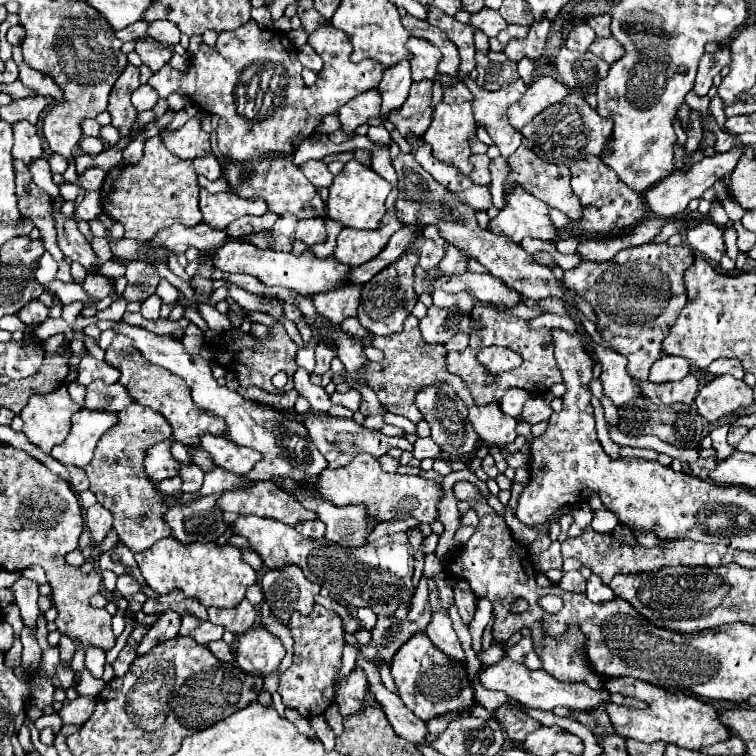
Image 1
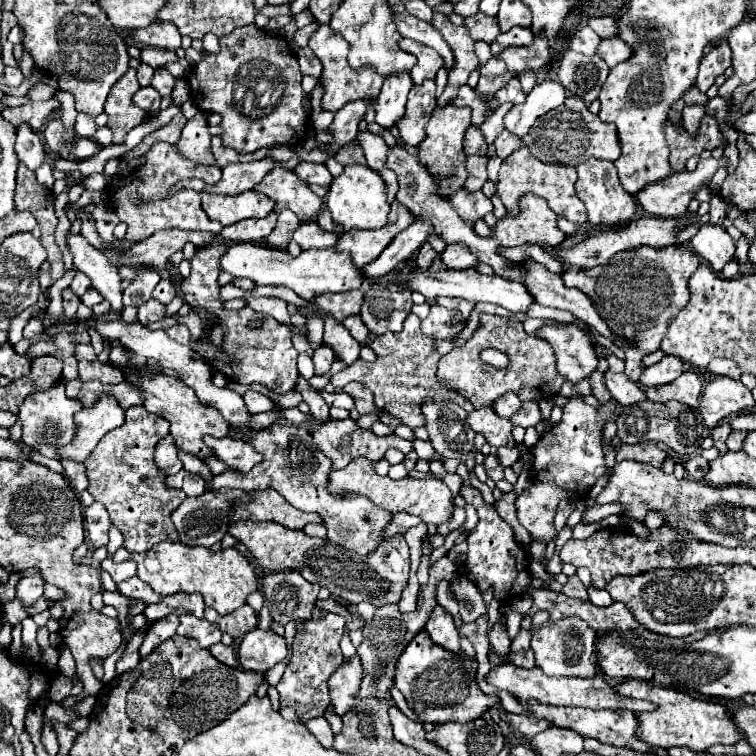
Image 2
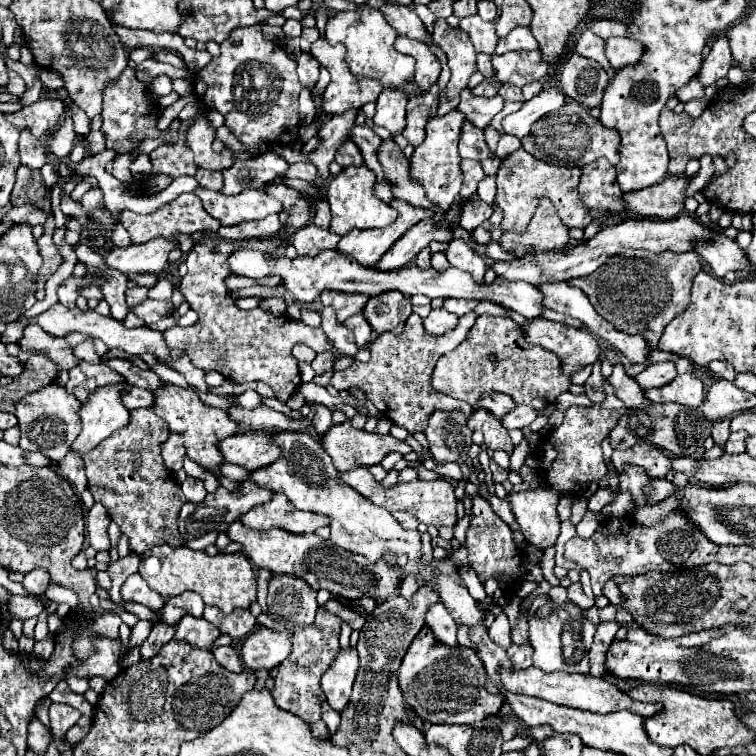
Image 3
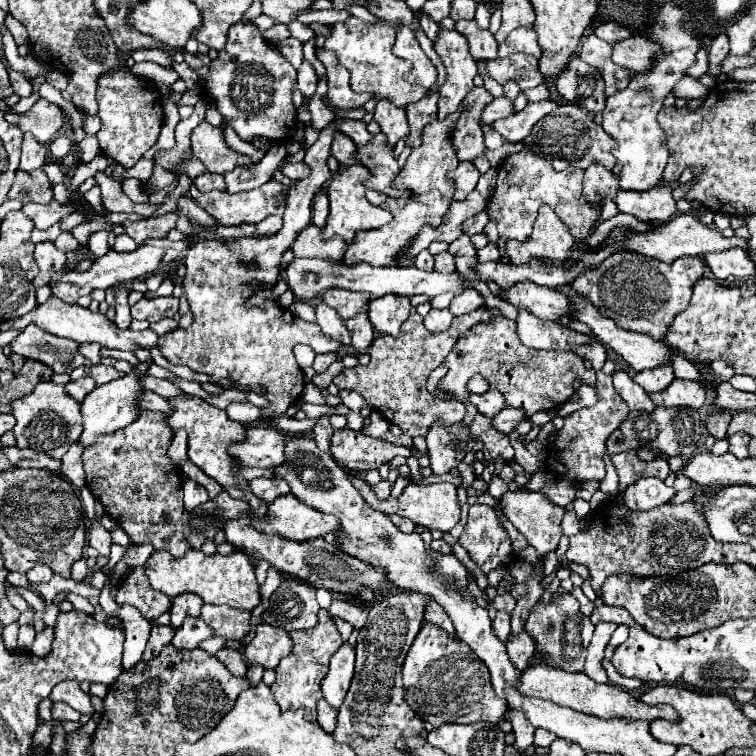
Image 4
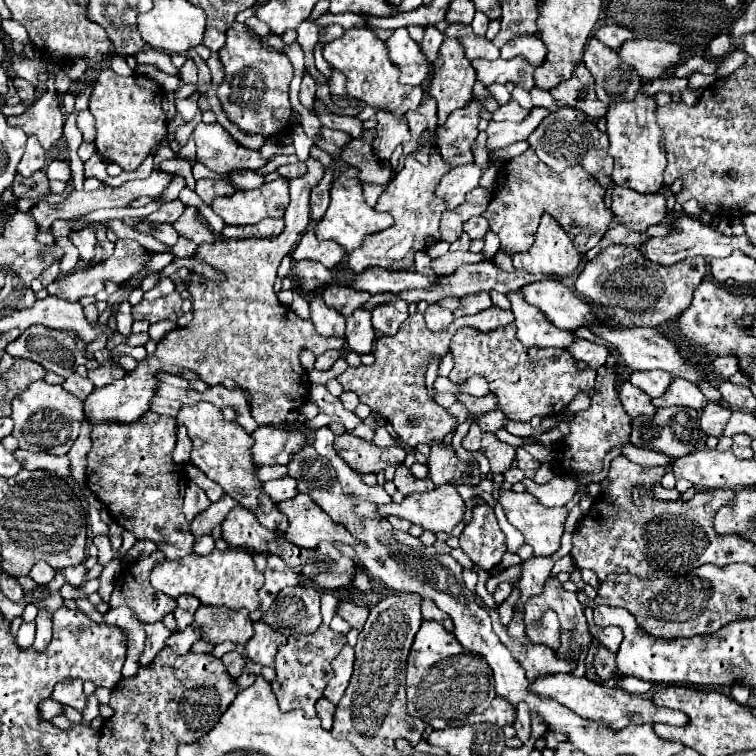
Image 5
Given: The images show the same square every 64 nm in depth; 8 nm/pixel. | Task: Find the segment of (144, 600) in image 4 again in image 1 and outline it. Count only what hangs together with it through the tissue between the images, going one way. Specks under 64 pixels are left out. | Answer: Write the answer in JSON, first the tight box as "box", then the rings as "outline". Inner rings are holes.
{"box":[116,574,140,596],"outline":[[[122,574],[118,576],[118,586],[116,590],[122,594],[122,596],[132,596],[134,592],[140,590],[140,586],[136,584],[136,580],[130,576],[130,574]]]}

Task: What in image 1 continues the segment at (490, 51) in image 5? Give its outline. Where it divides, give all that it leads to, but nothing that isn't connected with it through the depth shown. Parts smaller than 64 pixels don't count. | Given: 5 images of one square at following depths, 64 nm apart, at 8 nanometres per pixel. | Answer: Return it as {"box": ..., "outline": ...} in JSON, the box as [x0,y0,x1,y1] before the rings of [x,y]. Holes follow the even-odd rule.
{"box":[470,8,508,36],"outline":[[[482,8],[480,12],[476,12],[476,14],[472,14],[472,20],[470,20],[470,24],[474,26],[474,28],[480,28],[486,36],[496,36],[500,30],[504,30],[508,24],[506,24],[506,20],[500,16],[500,12],[498,10],[492,10],[492,8]]]}

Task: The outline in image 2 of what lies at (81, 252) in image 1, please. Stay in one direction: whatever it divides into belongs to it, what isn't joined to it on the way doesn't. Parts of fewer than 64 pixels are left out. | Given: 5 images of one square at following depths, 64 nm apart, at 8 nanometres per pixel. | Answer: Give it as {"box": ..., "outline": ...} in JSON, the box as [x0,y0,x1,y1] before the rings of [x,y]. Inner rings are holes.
{"box":[66,234,122,310],"outline":[[[66,234],[66,246],[74,256],[74,264],[92,280],[94,288],[104,296],[104,300],[110,302],[114,310],[122,310],[122,288],[120,288],[120,276],[116,272],[116,266],[110,264],[110,260],[98,252],[82,234]]]}

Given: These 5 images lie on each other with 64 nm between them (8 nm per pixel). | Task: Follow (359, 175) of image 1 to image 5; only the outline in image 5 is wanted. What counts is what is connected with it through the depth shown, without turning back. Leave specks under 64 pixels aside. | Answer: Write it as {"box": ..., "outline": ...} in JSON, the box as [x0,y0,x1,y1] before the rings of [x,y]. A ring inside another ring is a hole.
{"box":[314,166,392,252],"outline":[[[348,166],[334,182],[332,182],[332,192],[330,192],[330,206],[324,214],[324,218],[320,220],[320,224],[316,224],[314,232],[320,240],[334,240],[340,246],[346,248],[346,252],[352,252],[354,248],[358,248],[362,244],[362,238],[366,234],[384,230],[392,224],[392,216],[378,212],[376,208],[370,208],[362,196],[362,184],[358,180],[358,172],[356,168]]]}

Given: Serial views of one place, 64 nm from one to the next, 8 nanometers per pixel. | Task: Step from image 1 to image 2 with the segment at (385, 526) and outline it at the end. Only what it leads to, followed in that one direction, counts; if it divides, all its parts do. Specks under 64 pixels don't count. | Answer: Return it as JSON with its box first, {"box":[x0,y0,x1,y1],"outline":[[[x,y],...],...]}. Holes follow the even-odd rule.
{"box":[388,512,421,534],"outline":[[[406,512],[395,514],[392,519],[392,524],[388,524],[388,534],[405,534],[408,529],[416,526],[421,522],[417,516],[410,515]]]}

